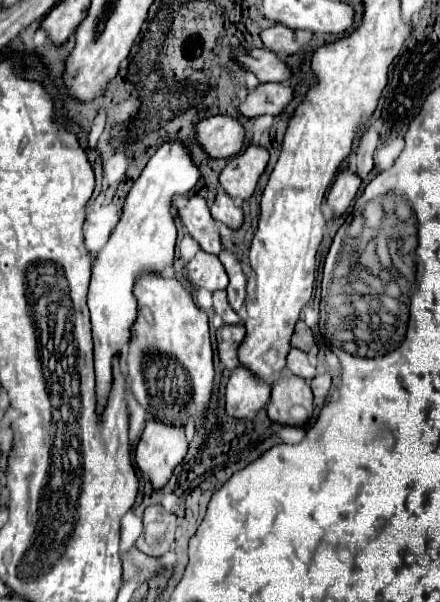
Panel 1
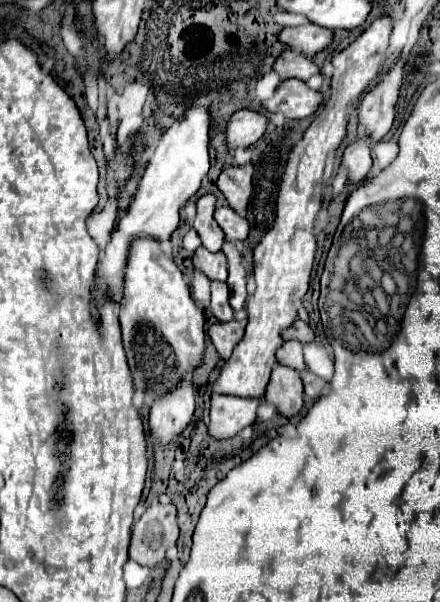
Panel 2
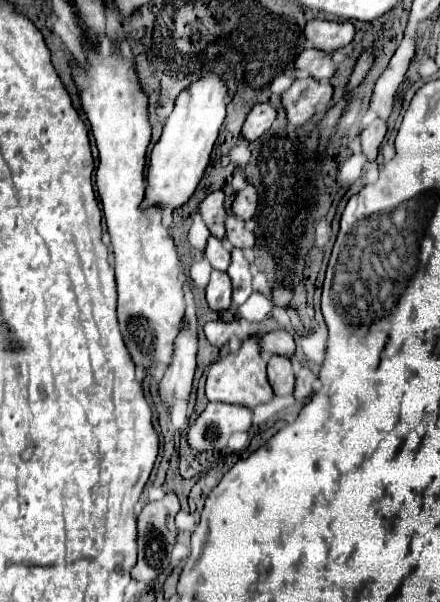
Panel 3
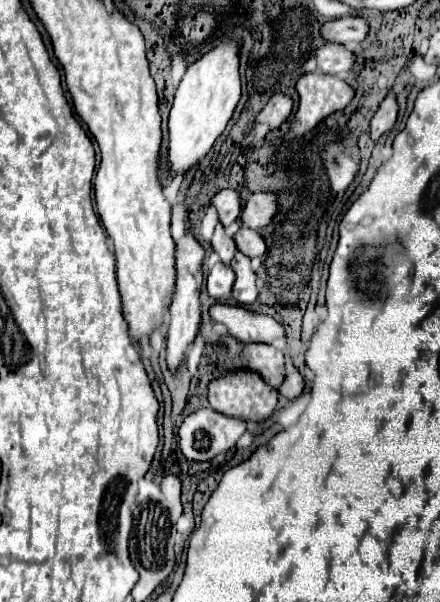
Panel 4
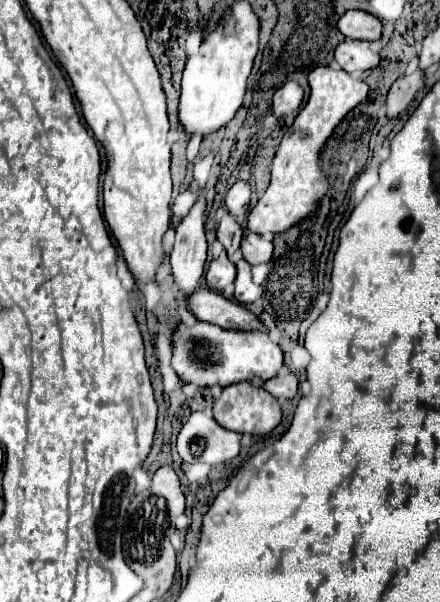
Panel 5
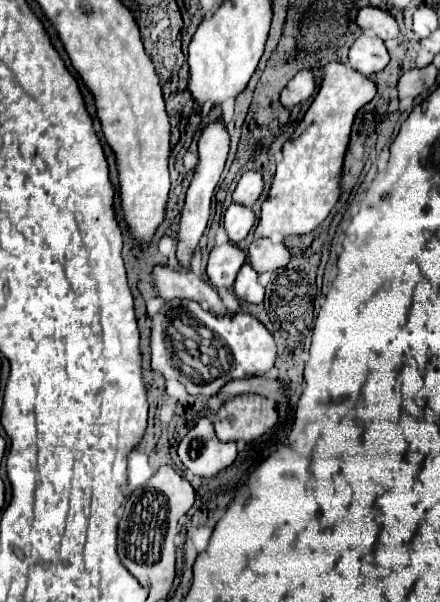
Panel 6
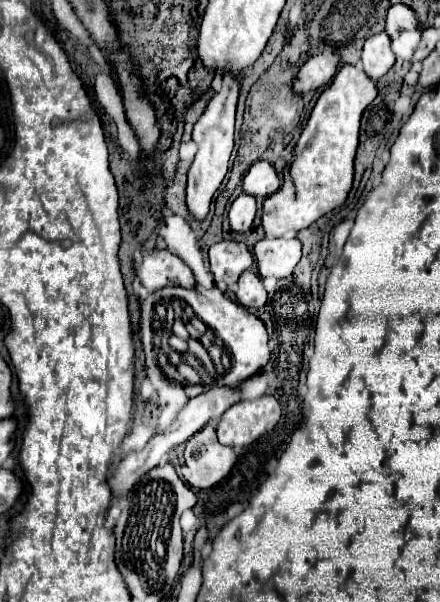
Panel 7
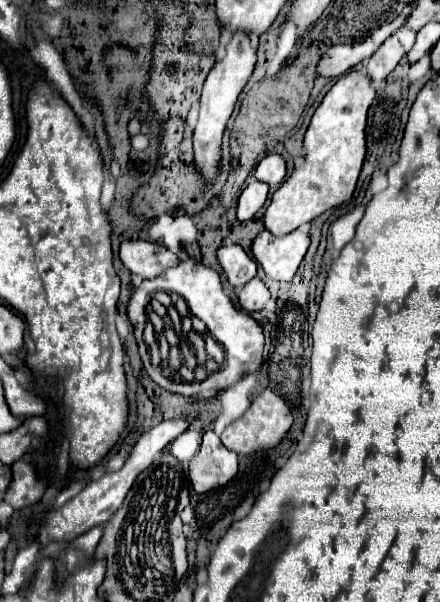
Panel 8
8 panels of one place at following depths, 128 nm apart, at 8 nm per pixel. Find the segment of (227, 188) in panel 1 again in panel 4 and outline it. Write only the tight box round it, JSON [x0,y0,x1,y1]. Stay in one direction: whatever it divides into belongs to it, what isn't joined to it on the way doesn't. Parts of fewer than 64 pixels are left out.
[242,192,280,230]

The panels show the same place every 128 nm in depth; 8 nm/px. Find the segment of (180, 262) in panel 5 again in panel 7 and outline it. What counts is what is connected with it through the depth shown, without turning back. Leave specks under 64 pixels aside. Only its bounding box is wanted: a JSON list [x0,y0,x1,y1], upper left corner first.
[188,74,240,220]

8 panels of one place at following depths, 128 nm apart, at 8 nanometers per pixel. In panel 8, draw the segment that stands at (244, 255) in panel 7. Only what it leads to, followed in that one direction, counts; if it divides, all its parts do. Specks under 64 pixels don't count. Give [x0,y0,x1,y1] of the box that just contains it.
[218,244,256,288]

